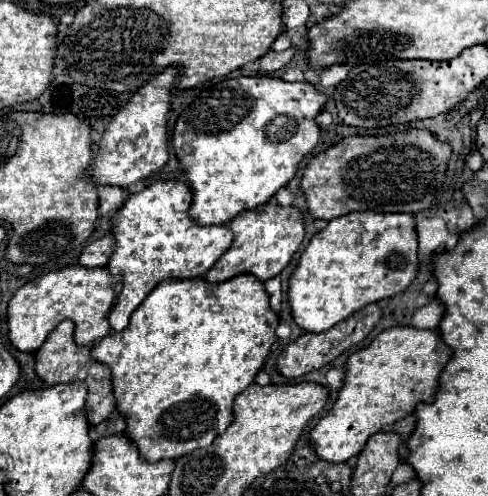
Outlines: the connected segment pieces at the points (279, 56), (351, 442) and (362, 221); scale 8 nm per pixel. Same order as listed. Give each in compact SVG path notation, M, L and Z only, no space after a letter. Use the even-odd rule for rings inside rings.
M287 49L287 51L281 51L281 53L273 53L273 51L269 51L269 53L265 53L265 55L261 57L259 71L261 71L263 75L273 73L273 71L285 67L285 65L291 61L293 55L295 55L295 49Z
M413 327L385 329L371 341L369 347L351 353L345 363L345 379L343 379L343 387L339 389L337 401L309 433L315 455L327 463L345 463L349 457L359 455L373 433L379 433L385 425L391 425L403 419L405 415L411 415L417 403L433 399L439 383L439 373L443 371L449 359L451 359L451 349L441 341L439 333L421 331Z
M347 213L341 215L325 229L321 229L307 249L301 253L289 283L291 291L287 291L289 307L295 323L309 333L321 333L331 329L339 321L345 321L357 309L363 309L369 303L377 303L381 299L389 299L409 287L409 283L417 275L417 235L415 235L415 219L409 213Z

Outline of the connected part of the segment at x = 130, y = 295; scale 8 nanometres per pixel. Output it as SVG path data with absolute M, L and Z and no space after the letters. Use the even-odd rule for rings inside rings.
M157 181L141 193L129 195L121 209L111 217L111 235L115 249L105 269L111 275L123 277L123 289L109 313L113 331L123 331L131 313L141 305L149 291L165 279L197 279L225 253L233 233L227 225L201 227L189 219L191 189L181 181Z

